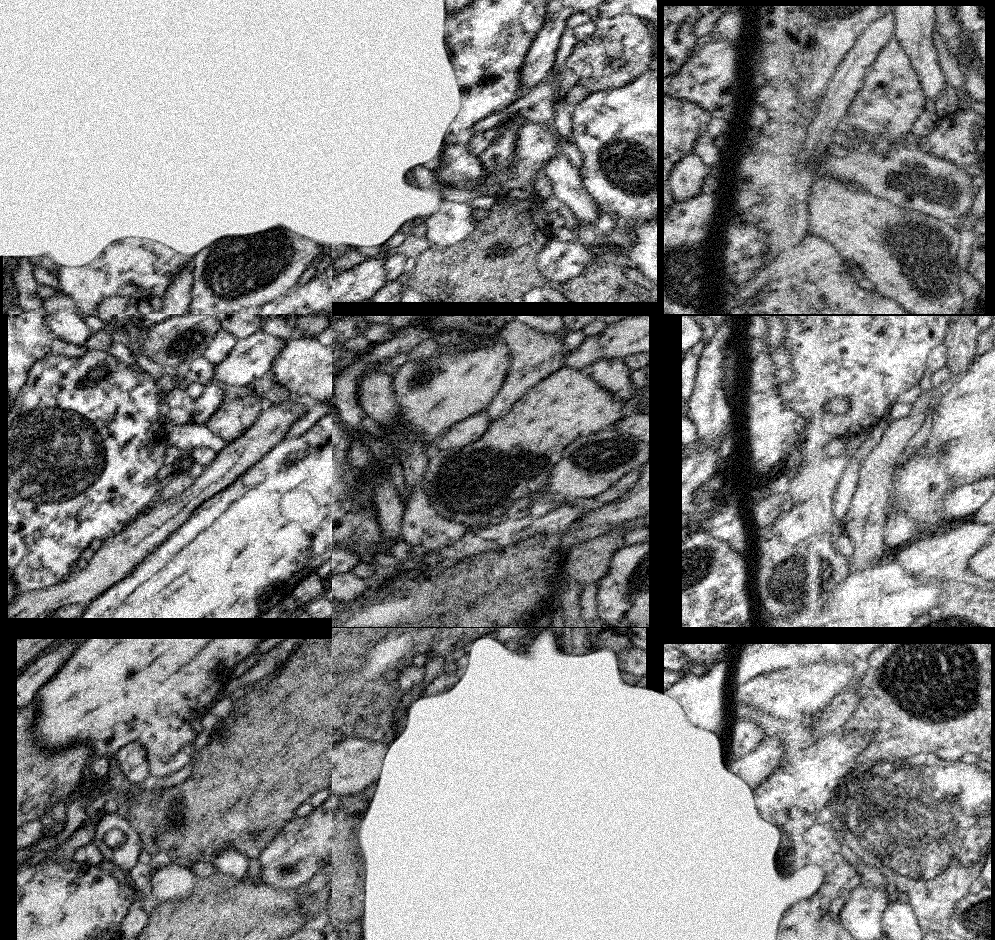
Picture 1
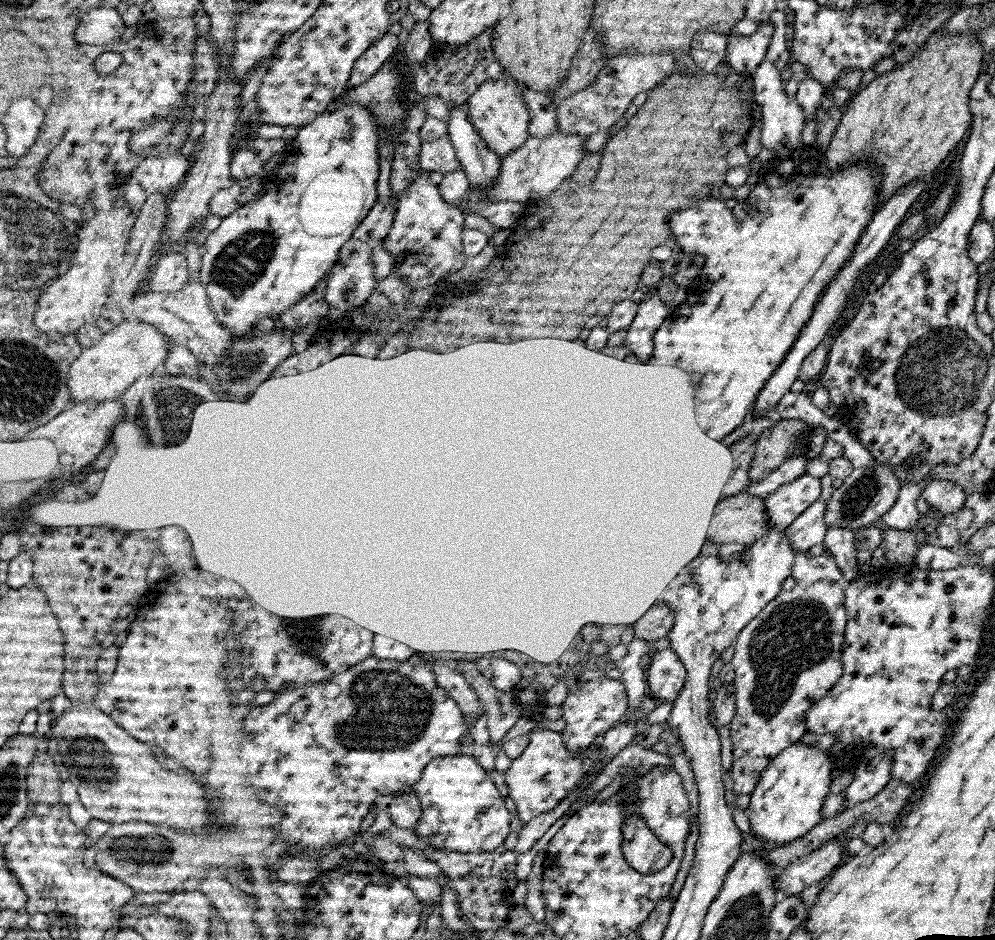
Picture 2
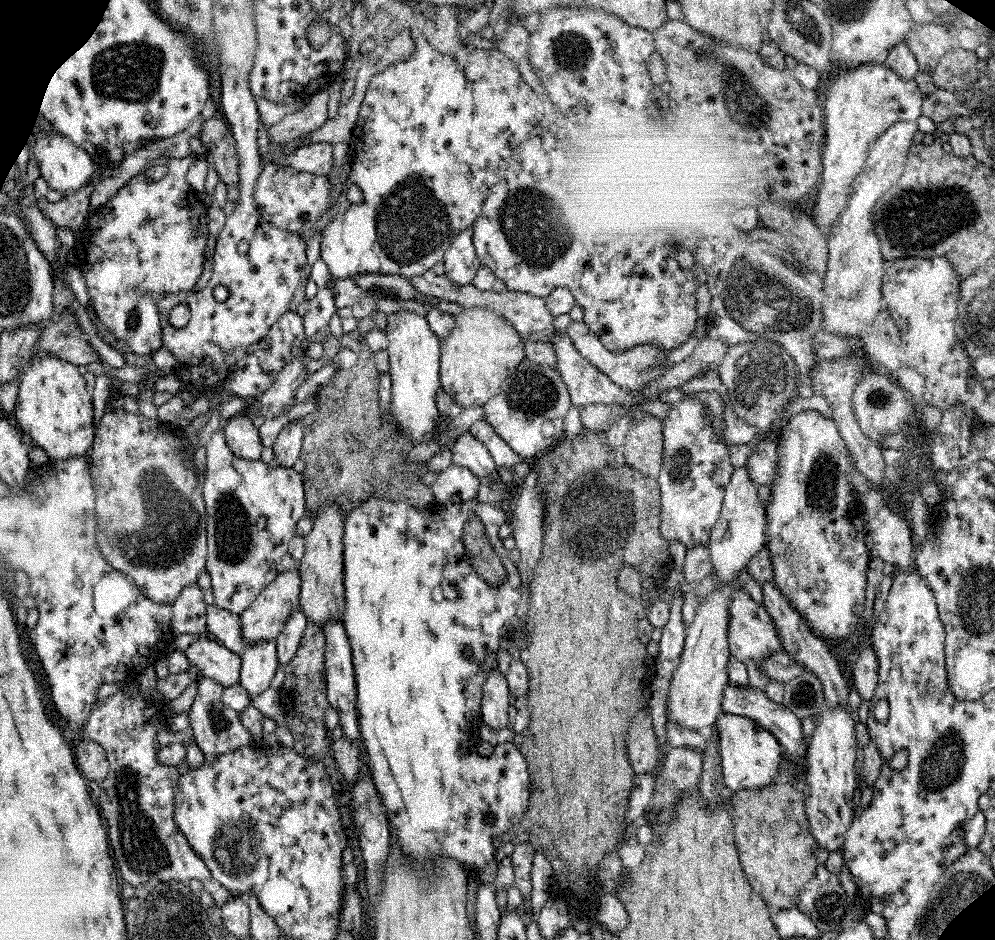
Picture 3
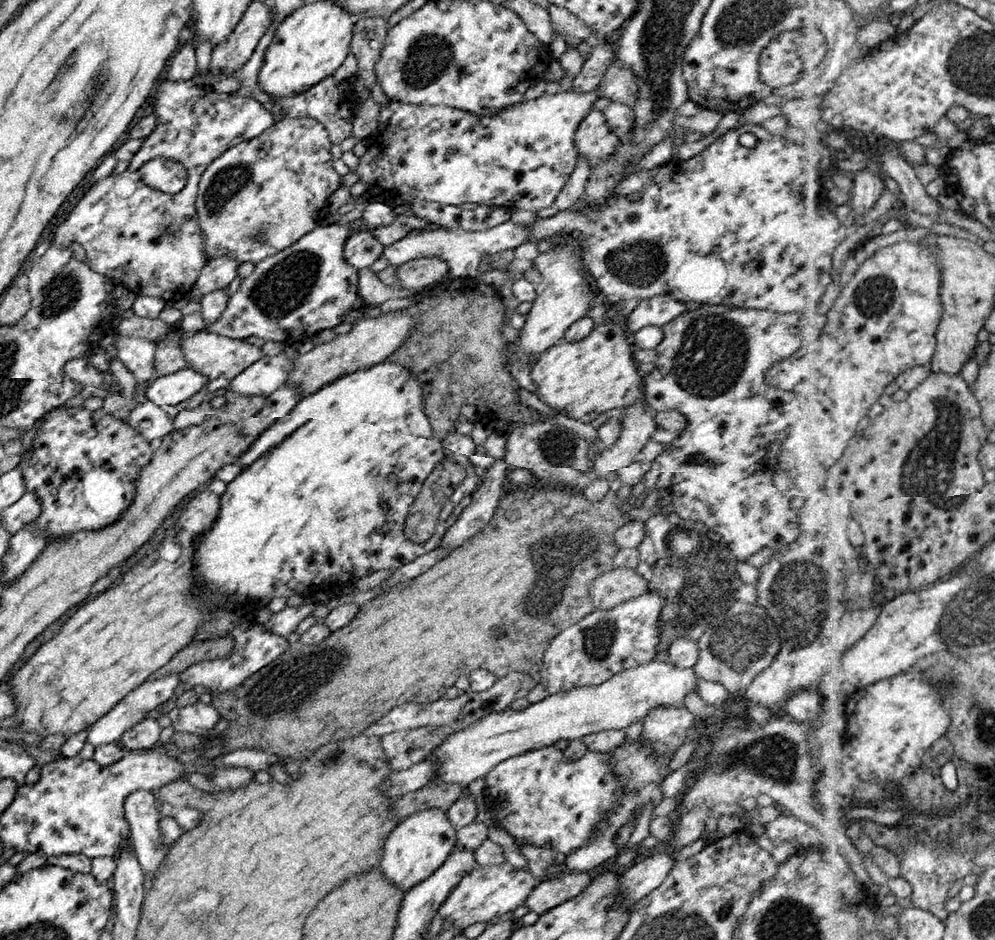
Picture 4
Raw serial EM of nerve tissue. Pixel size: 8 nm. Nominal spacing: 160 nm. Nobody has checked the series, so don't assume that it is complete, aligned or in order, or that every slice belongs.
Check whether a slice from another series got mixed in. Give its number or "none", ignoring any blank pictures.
none

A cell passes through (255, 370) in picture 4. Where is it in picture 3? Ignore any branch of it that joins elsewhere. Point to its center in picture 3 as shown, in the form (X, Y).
(288, 642)

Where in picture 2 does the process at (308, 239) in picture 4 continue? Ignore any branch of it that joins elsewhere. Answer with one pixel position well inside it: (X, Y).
(712, 599)

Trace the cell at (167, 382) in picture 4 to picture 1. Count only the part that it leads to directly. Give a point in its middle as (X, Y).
(253, 356)

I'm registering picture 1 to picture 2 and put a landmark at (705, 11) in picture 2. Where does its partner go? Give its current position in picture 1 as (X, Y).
(214, 882)

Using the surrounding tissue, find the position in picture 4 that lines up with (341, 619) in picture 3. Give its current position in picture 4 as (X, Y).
(297, 426)

